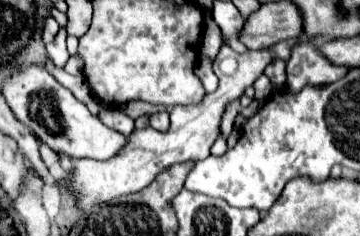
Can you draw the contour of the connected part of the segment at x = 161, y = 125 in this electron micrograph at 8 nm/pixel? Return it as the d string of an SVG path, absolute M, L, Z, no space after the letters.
M162 111L162 113L154 113L154 115L150 115L150 127L154 127L156 131L166 131L168 125L170 125L168 111Z

